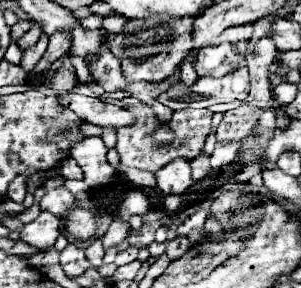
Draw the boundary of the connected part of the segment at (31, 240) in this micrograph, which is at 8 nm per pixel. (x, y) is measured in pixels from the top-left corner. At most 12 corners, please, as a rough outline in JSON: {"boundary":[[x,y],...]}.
{"boundary":[[40,212],[20,240],[44,250],[60,236],[60,218]]}

